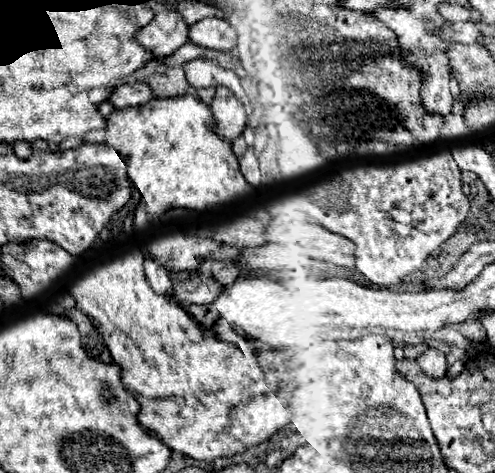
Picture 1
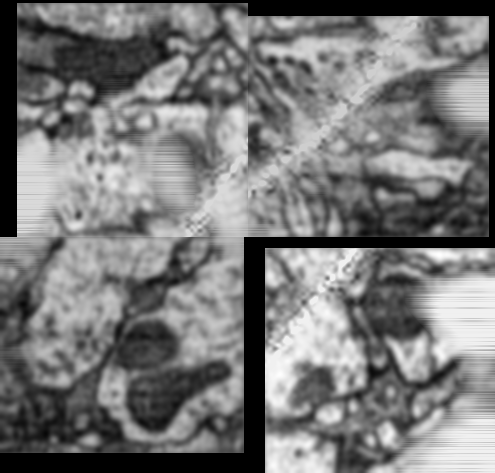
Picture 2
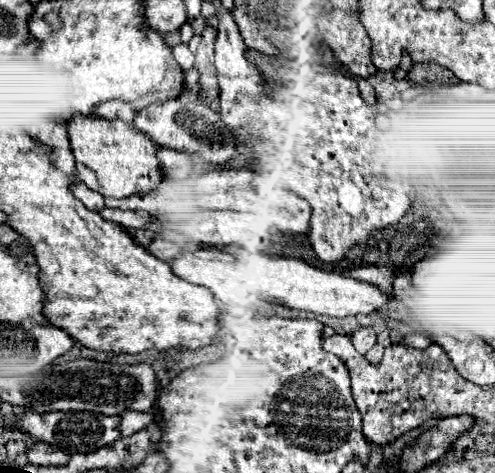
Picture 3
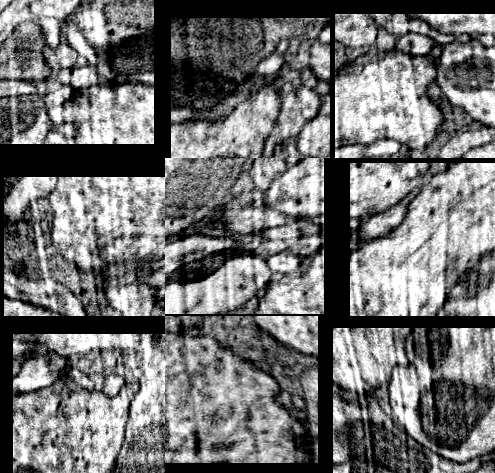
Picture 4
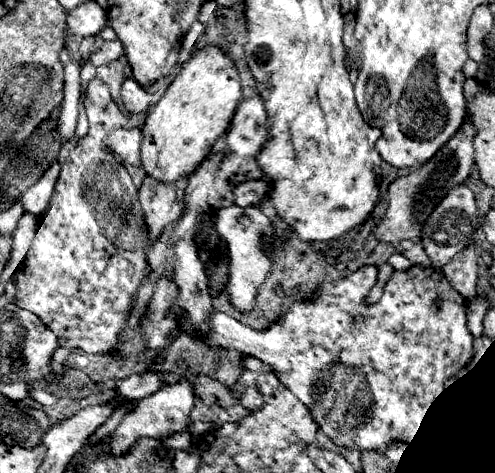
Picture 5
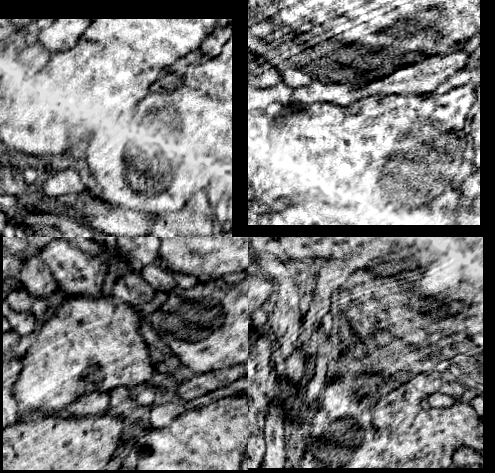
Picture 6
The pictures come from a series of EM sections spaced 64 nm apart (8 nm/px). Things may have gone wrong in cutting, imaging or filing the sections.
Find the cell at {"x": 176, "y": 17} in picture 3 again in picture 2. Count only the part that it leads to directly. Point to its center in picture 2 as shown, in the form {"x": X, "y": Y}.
{"x": 270, "y": 274}

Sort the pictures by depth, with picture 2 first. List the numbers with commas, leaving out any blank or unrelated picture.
2, 6, 5, 4, 1, 3

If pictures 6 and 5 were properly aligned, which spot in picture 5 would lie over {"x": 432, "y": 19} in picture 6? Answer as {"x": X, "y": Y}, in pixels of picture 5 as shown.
{"x": 25, "y": 84}

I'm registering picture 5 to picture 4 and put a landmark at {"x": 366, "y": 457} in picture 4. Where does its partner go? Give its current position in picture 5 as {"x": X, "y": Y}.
{"x": 432, "y": 218}

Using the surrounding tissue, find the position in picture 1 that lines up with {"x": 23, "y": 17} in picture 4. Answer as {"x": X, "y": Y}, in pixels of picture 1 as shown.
{"x": 474, "y": 43}

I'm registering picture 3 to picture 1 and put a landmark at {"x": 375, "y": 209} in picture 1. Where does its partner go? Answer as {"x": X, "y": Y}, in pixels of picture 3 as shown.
{"x": 329, "y": 173}

